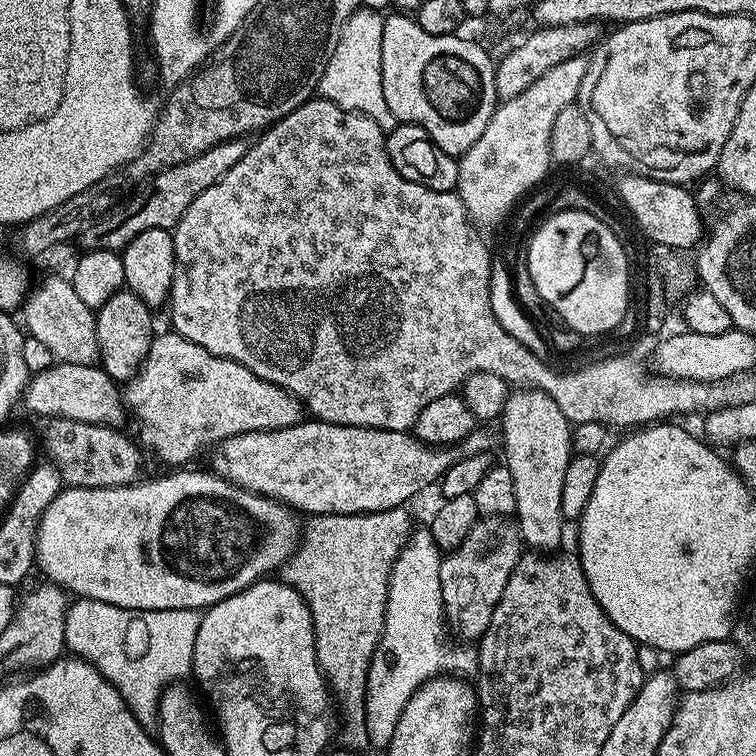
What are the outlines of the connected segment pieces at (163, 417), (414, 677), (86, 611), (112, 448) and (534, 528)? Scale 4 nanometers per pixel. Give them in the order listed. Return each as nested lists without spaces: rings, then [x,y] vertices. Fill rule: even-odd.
[[[165,330],[164,333],[153,335],[152,345],[146,354],[146,358],[142,362],[142,366],[136,372],[136,375],[131,380],[127,381],[122,388],[122,400],[128,408],[132,411],[132,416],[136,419],[136,424],[140,427],[140,438],[138,437],[138,444],[145,453],[153,452],[158,459],[164,464],[172,464],[168,466],[184,466],[188,459],[191,458],[195,452],[200,452],[211,449],[213,446],[223,442],[226,438],[234,438],[238,434],[246,434],[247,432],[265,432],[266,430],[282,430],[286,426],[294,426],[301,423],[302,405],[295,396],[291,396],[286,390],[282,390],[278,386],[274,386],[270,382],[266,382],[262,378],[258,378],[258,374],[254,374],[246,366],[239,364],[237,360],[227,360],[221,356],[210,354],[208,350],[202,350],[202,346],[198,346],[194,342],[190,342],[186,338],[182,338],[176,332]]]
[[[417,527],[412,532],[404,548],[393,564],[389,578],[388,608],[385,610],[385,624],[377,648],[373,652],[372,664],[369,666],[368,681],[365,688],[365,718],[366,730],[369,731],[369,742],[373,749],[387,749],[394,738],[394,730],[398,726],[398,718],[410,702],[410,698],[420,687],[435,676],[441,675],[442,670],[461,678],[468,678],[478,668],[478,652],[475,647],[464,642],[456,645],[444,644],[440,641],[440,627],[445,627],[444,603],[442,602],[442,582],[440,581],[440,561],[442,553],[434,542],[431,531],[427,527]]]
[[[76,598],[68,605],[64,647],[73,657],[93,664],[111,682],[126,706],[145,726],[156,723],[156,712],[160,709],[160,695],[169,684],[175,684],[192,671],[194,638],[198,638],[201,613],[195,608],[186,610],[130,610],[97,600]]]
[[[52,418],[44,428],[47,459],[60,471],[60,479],[70,488],[113,488],[141,479],[141,449],[107,424],[87,424],[77,420]]]
[[[521,388],[509,395],[504,413],[498,421],[499,431],[502,433],[502,448],[504,444],[503,467],[510,470],[514,478],[514,498],[516,499],[516,515],[514,523],[520,530],[521,541],[528,544],[529,549],[540,554],[552,554],[564,540],[566,521],[562,514],[562,481],[566,474],[566,466],[572,461],[572,429],[573,425],[558,410],[558,402],[537,388]]]

